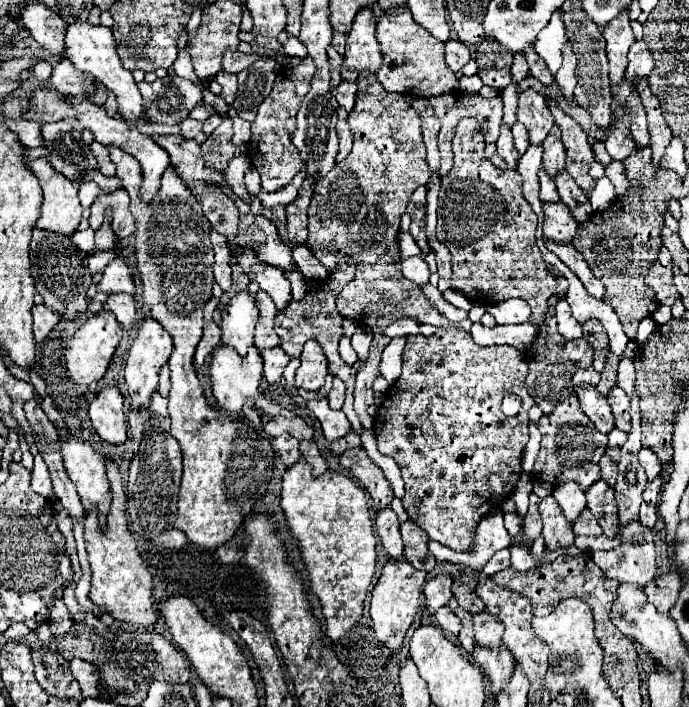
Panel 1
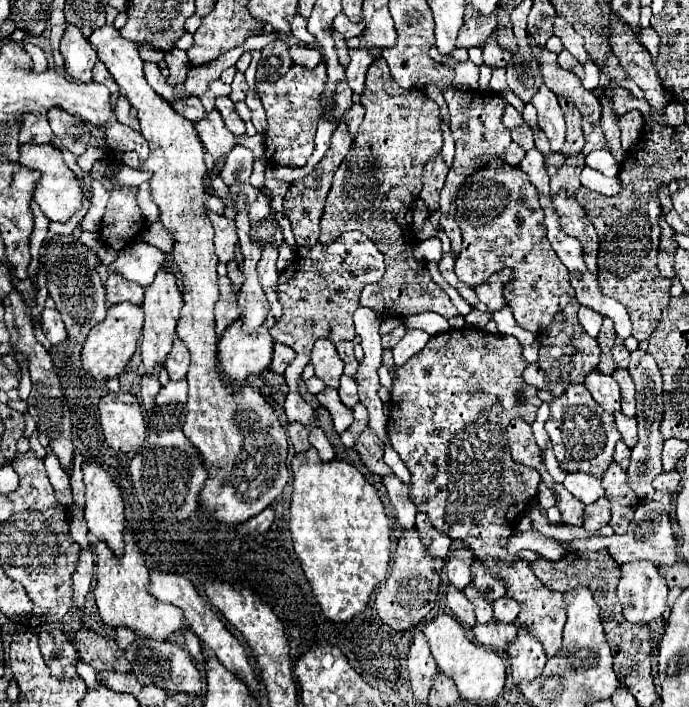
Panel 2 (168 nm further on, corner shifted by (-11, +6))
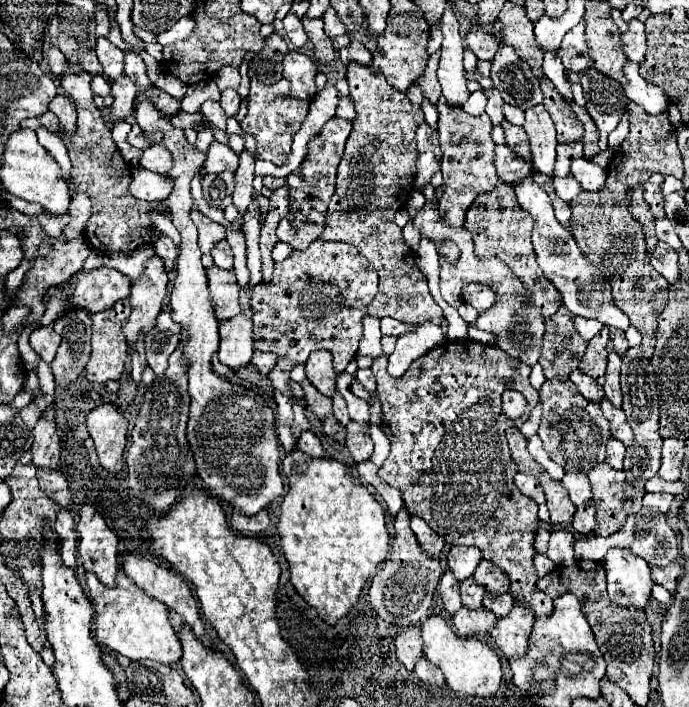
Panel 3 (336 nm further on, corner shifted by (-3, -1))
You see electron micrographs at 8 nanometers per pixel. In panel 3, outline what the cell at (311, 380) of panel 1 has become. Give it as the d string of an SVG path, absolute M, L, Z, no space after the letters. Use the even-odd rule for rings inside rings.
M312 351L306 361L308 381L326 397L336 393L336 371L332 369L332 355L328 351Z

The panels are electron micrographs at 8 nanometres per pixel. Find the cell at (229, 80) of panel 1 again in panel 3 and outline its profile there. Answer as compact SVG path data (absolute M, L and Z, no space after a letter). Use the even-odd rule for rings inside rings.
M224 89L224 91L222 91L220 105L222 105L222 109L224 109L224 113L226 113L228 117L232 117L232 115L238 113L240 101L242 101L242 97L236 93L236 89Z

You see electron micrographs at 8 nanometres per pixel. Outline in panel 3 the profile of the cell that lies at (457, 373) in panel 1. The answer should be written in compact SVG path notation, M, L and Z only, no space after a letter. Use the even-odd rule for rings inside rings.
M446 339L444 343L440 343L438 347L434 347L432 351L428 351L424 357L420 357L418 361L414 361L414 363L410 365L410 369L408 369L400 379L396 379L396 377L392 377L392 375L388 373L386 354L382 354L378 359L374 359L374 363L372 363L370 369L372 369L374 377L376 377L376 383L378 383L378 385L376 385L376 393L378 393L378 399L380 399L380 403L382 403L382 431L386 433L386 437L388 437L388 441L390 441L390 447L392 447L388 459L384 461L384 465L382 465L380 471L378 471L380 477L382 477L388 485L396 487L396 489L402 493L402 499L404 499L404 503L406 503L406 507L408 507L408 513L410 513L410 515L416 515L416 517L420 517L420 519L424 519L424 521L432 527L432 531L436 531L440 537L444 537L446 543L480 547L482 557L488 559L488 561L492 561L496 567L500 567L500 569L508 575L508 579L510 579L510 595L512 595L518 603L528 603L530 609L532 609L532 613L534 613L534 617L548 617L548 615L552 615L554 603L552 603L552 599L550 599L546 593L540 593L540 591L536 589L536 579L538 579L538 577L536 577L534 565L532 565L532 557L534 557L532 539L534 539L534 533L536 533L536 527L538 527L538 515L536 515L536 513L538 513L538 503L536 503L534 499L526 497L526 495L514 485L516 465L514 465L512 459L510 459L510 449L508 449L508 443L506 443L506 437L504 437L504 431L506 431L510 425L522 427L524 417L520 417L520 419L516 419L516 421L508 419L508 417L502 413L502 399L500 399L500 395L502 395L506 389L514 389L514 391L520 391L520 393L526 397L526 401L528 401L526 411L532 411L532 407L536 407L536 403L538 403L538 391L536 391L536 389L530 385L530 381L528 381L530 367L524 365L522 361L510 357L510 355L508 355L506 351L502 351L498 345L484 345L484 343L470 341L470 339L462 339L462 341L450 341L450 339Z

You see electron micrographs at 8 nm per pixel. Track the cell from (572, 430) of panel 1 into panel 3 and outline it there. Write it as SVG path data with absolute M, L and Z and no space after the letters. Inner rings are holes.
M546 381L540 389L542 403L542 423L538 437L544 443L548 457L564 467L566 473L584 473L604 461L606 443L610 441L610 425L602 415L600 407L584 399L570 381Z

